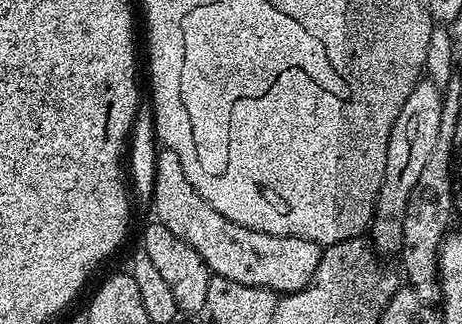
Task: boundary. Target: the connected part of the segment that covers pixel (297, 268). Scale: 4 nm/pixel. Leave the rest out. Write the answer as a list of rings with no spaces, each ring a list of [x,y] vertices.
[[[164,147],[157,151],[152,207],[152,216],[160,225],[199,251],[199,259],[207,263],[212,276],[235,279],[235,283],[247,283],[247,287],[263,287],[284,295],[307,287],[311,275],[315,275],[315,267],[319,267],[322,246],[313,241],[251,231],[251,227],[231,223],[219,215],[219,211],[204,201],[195,187],[191,187],[175,151]]]

